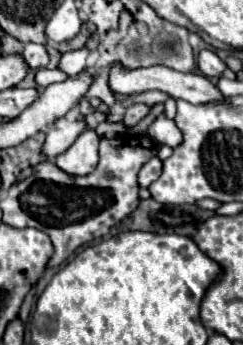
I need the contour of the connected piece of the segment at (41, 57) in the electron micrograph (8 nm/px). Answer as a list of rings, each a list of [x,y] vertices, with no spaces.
[[[27,44],[25,50],[23,50],[23,60],[25,64],[31,68],[31,70],[37,70],[37,68],[43,68],[47,66],[49,62],[49,56],[47,56],[47,50],[41,46],[41,44]]]

